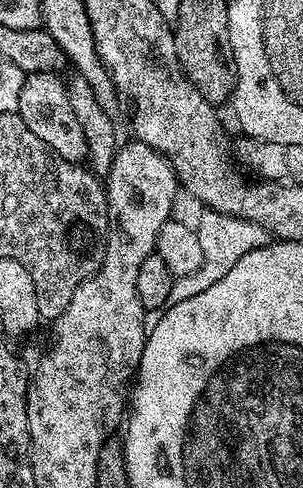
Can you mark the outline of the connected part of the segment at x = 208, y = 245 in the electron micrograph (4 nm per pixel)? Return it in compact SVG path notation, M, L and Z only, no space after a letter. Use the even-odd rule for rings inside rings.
M205 209L202 214L202 217L195 221L195 228L199 235L199 247L203 247L201 269L174 280L169 305L179 303L183 299L191 299L191 295L199 295L199 291L207 291L207 287L219 283L219 279L223 279L223 275L227 275L227 271L231 271L231 267L235 267L235 263L239 263L239 259L247 255L247 251L255 251L259 247L270 244L269 233L263 227L259 227L259 223L223 215L214 209Z

